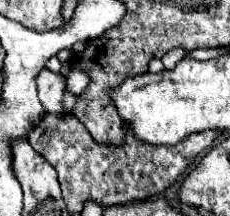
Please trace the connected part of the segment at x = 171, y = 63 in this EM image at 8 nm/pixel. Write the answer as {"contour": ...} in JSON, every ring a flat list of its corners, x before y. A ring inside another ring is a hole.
{"contour":[[175,48,173,52,167,52,161,59,165,70,172,70,177,66,177,62,181,61,181,58,185,56,185,50,182,48]]}

